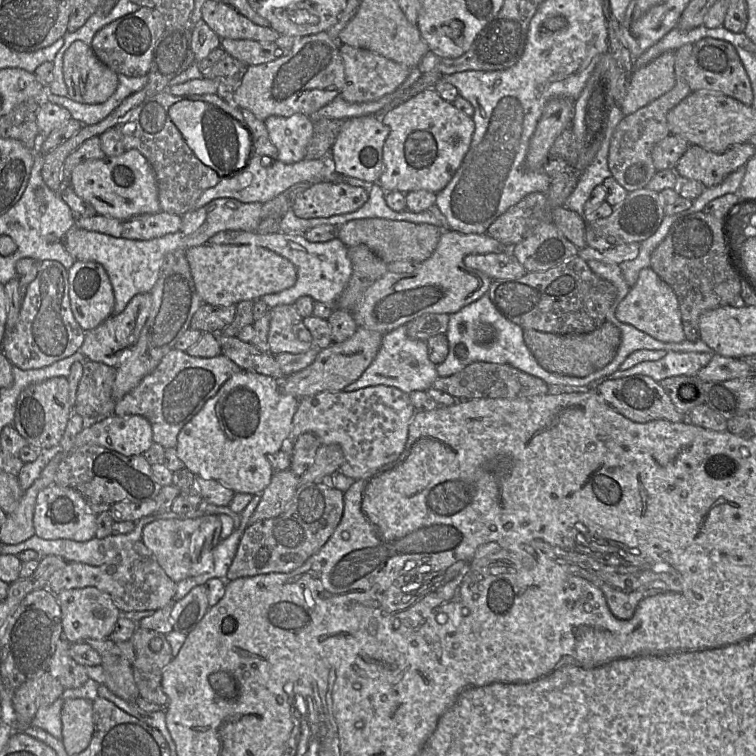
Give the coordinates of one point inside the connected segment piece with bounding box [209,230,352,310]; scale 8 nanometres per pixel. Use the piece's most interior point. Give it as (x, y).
(324, 269)

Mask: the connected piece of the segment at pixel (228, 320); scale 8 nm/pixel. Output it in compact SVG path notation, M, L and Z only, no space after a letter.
M203 303L191 319L190 328L202 333L219 334L232 323L236 315L236 305L213 306Z

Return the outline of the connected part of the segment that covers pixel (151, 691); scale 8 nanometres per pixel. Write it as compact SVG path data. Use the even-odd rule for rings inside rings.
M137 626L130 641L135 650L133 675L140 697L166 707L162 673L173 655L165 634Z

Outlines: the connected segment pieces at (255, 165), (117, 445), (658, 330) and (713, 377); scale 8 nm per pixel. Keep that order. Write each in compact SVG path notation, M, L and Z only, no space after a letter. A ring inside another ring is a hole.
M252 154L247 166L231 177L223 177L223 179L214 187L205 190L194 204L194 209L201 208L218 198L234 198L242 203L259 202L265 203L277 197L279 194L300 183L316 183L316 182L339 182L344 181L333 169L333 165L327 161L327 157L323 159L304 159L295 163L284 163L278 159L267 164L269 157L262 157Z
M112 414L88 422L74 439L73 448L97 444L126 456L140 455L153 444L150 422L140 415Z
M651 267L640 271L636 284L618 305L615 316L619 321L632 325L664 343L682 342L686 339L678 298L672 288Z
M714 352L710 362L696 376L705 382L720 382L745 377L751 370L743 359L725 357Z

